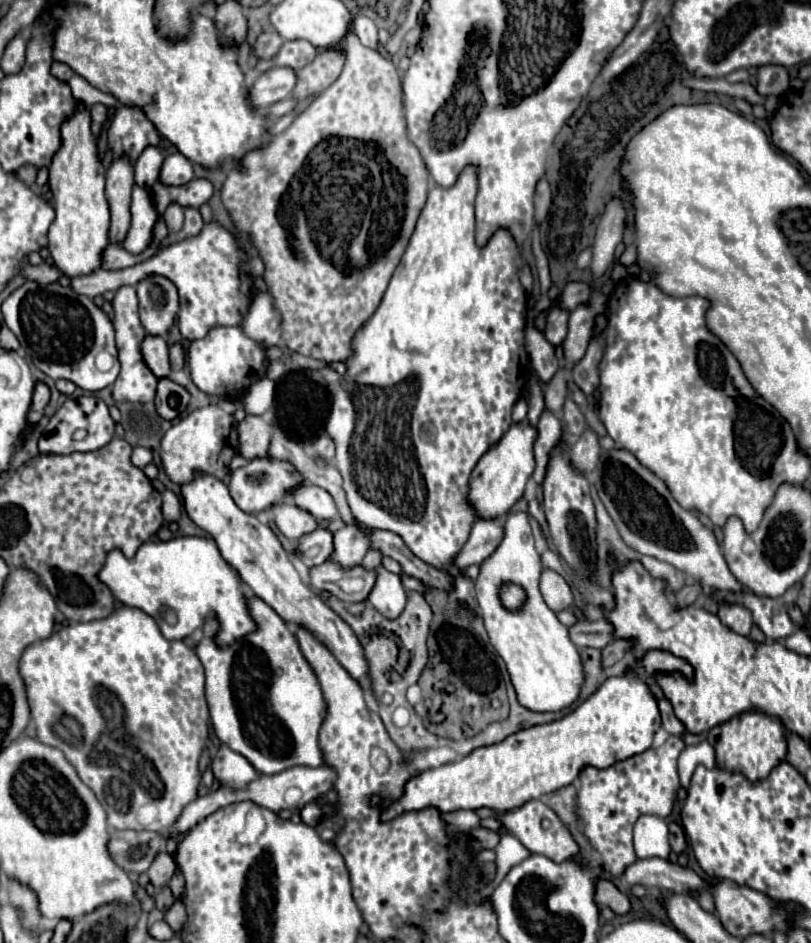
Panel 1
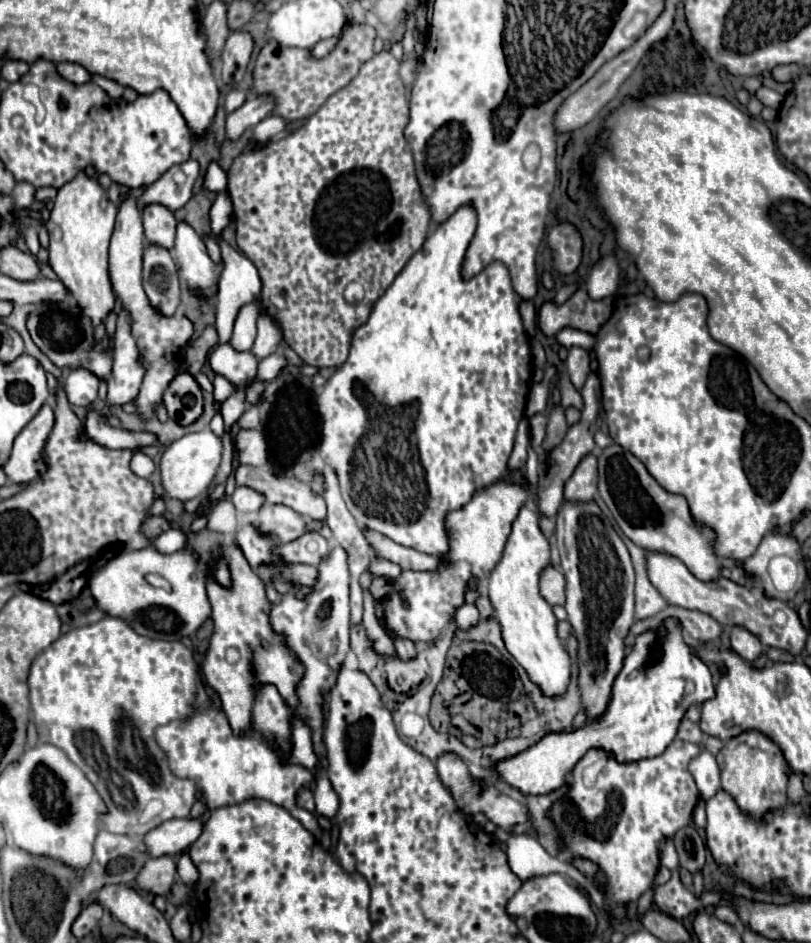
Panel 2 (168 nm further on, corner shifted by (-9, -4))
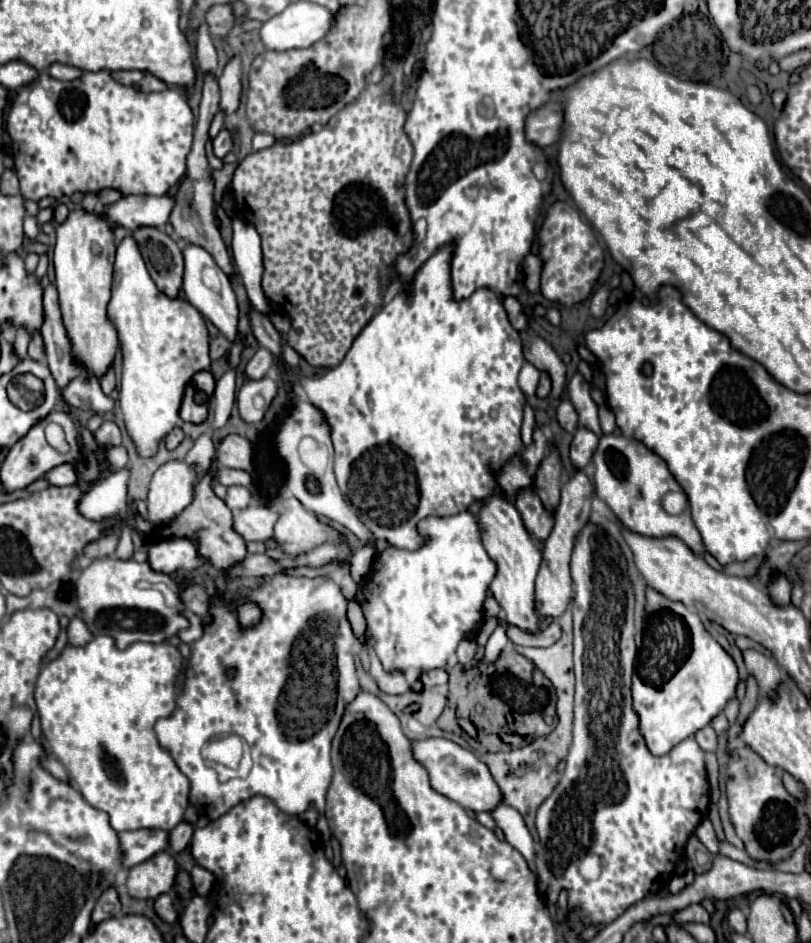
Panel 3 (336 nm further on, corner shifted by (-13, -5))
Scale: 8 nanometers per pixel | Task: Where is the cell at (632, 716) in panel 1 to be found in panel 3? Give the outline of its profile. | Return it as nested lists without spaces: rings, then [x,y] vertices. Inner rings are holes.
[[[645,587],[645,609],[647,609],[645,627],[643,627],[643,631],[641,631],[641,647],[639,647],[639,655],[637,655],[637,669],[635,669],[635,675],[633,675],[633,707],[635,707],[635,711],[637,711],[637,715],[639,715],[639,729],[641,729],[643,737],[645,737],[645,741],[647,741],[649,751],[651,751],[653,755],[665,755],[665,753],[669,753],[677,743],[681,743],[683,739],[695,735],[695,733],[697,733],[699,729],[703,729],[705,725],[709,725],[709,723],[725,709],[727,701],[735,697],[735,689],[737,689],[737,685],[739,685],[739,673],[737,673],[737,665],[735,665],[733,657],[713,639],[713,635],[709,633],[709,629],[703,625],[701,617],[699,617],[695,611],[691,611],[689,607],[685,607],[685,605],[679,603],[679,601],[667,599],[665,595],[661,595],[659,591],[655,591],[655,589],[651,589],[651,587]]]

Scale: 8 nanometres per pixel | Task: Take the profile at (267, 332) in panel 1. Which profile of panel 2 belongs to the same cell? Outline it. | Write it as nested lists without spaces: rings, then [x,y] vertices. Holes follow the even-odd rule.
[[[263,312],[257,320],[257,338],[255,338],[255,344],[251,348],[253,354],[261,360],[261,358],[277,352],[281,340],[283,340],[283,334],[281,334],[279,324],[269,314]]]

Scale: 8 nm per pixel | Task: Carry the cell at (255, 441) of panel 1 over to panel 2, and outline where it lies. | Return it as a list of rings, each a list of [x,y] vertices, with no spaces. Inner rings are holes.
[[[239,430],[235,436],[237,458],[241,464],[263,466],[267,462],[267,438],[263,430]]]

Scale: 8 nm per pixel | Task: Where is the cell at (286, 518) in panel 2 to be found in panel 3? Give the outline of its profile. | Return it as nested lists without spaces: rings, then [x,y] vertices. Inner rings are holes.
[[[257,505],[257,507],[245,507],[239,511],[233,519],[233,529],[245,539],[245,541],[267,541],[273,537],[273,525],[279,513],[271,507]]]

